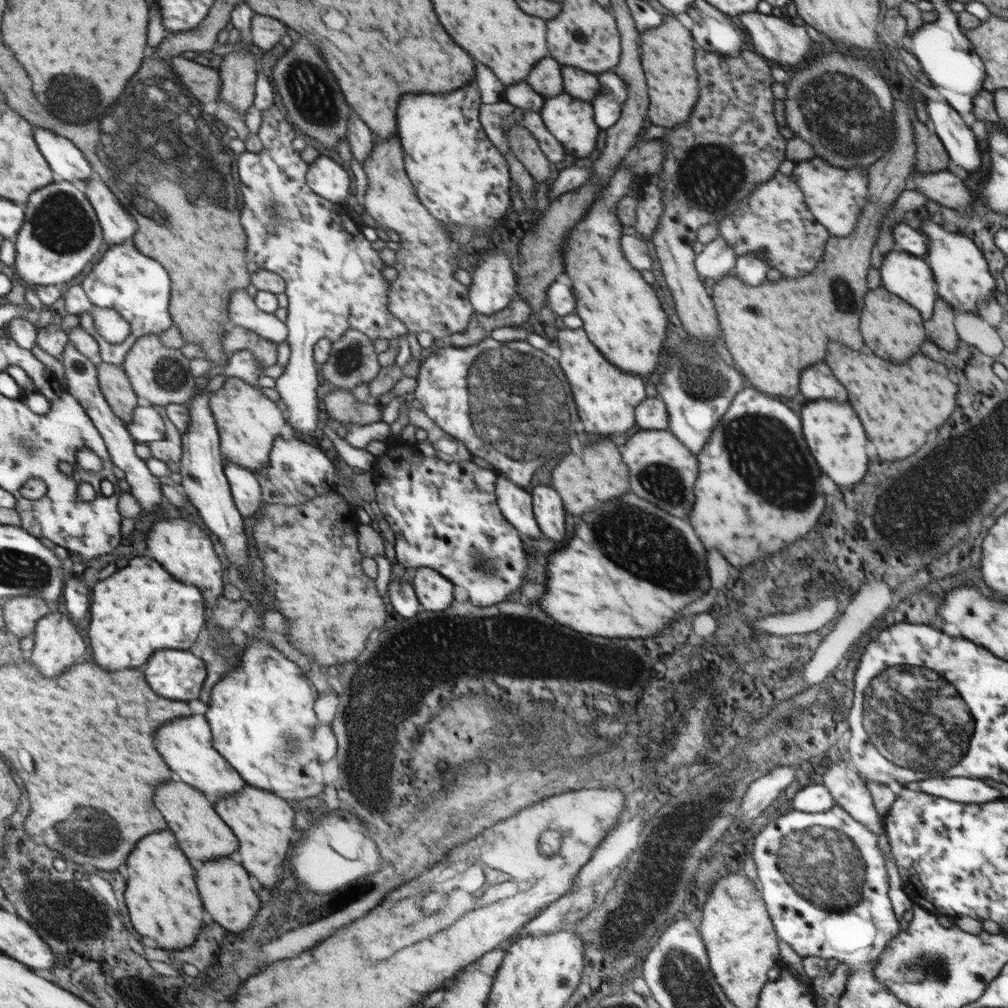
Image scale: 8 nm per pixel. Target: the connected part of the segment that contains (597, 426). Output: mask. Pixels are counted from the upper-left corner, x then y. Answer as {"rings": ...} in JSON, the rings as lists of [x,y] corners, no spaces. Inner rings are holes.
{"rings":[[[582,327],[559,330],[556,340],[561,352],[559,364],[571,380],[571,392],[575,392],[575,404],[579,404],[579,416],[583,416],[583,428],[591,434],[615,434],[629,430],[633,420],[633,408],[645,398],[643,382],[639,376],[617,370],[595,348],[595,344],[583,336]]]}

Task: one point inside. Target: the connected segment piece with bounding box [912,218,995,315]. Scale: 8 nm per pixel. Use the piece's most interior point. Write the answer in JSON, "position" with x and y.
{"position":[962,273]}

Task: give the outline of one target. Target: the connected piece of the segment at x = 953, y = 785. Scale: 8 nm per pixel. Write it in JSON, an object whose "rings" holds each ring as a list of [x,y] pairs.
{"rings":[[[929,778],[929,780],[917,781],[917,788],[921,792],[927,792],[931,796],[943,796],[947,800],[959,800],[959,802],[991,802],[999,798],[999,790],[983,784],[981,780],[973,778]]]}

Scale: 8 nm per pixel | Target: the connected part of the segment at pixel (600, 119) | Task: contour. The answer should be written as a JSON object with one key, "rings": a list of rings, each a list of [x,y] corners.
{"rings":[[[611,70],[605,73],[599,73],[597,78],[598,81],[601,82],[601,91],[599,92],[599,96],[593,99],[591,104],[594,105],[595,124],[599,125],[599,128],[606,130],[610,126],[613,126],[621,115],[621,104],[625,104],[627,100],[627,85],[625,85],[625,82],[621,81]]]}

